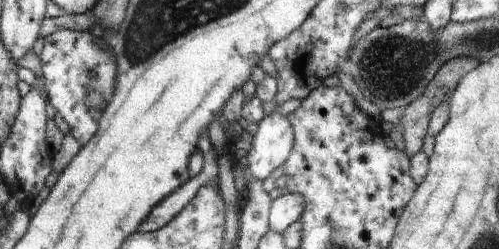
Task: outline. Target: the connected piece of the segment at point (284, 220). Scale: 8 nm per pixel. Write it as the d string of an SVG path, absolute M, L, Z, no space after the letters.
M288 192L272 200L269 231L283 232L304 213L304 197L300 193Z

